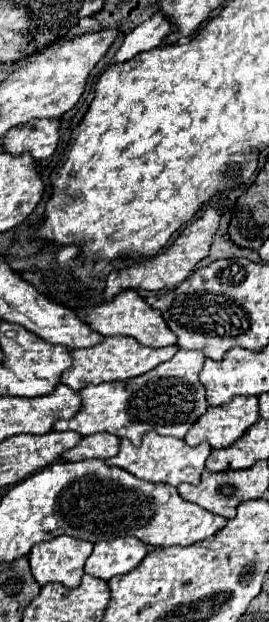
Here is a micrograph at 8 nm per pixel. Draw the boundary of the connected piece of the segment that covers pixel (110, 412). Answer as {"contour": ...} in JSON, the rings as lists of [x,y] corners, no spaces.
{"contour":[[[178,349],[178,353],[170,361],[158,365],[156,369],[136,379],[84,387],[80,391],[82,409],[72,419],[54,423],[54,429],[76,431],[80,435],[106,431],[120,439],[122,437],[130,439],[136,447],[142,443],[142,437],[148,431],[184,439],[184,435],[190,431],[194,421],[198,421],[198,417],[202,417],[210,407],[206,401],[204,385],[198,379],[198,373],[204,361],[206,361],[206,355],[202,355],[200,351]]]}

